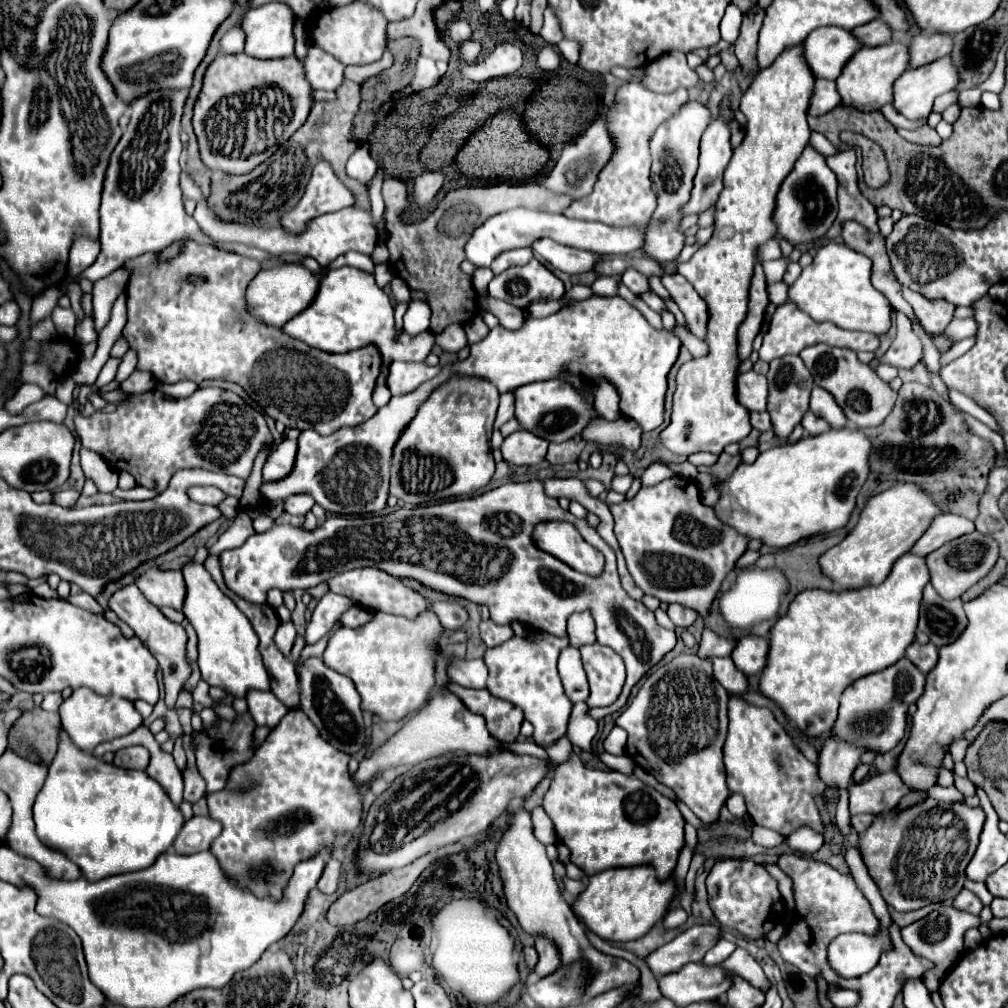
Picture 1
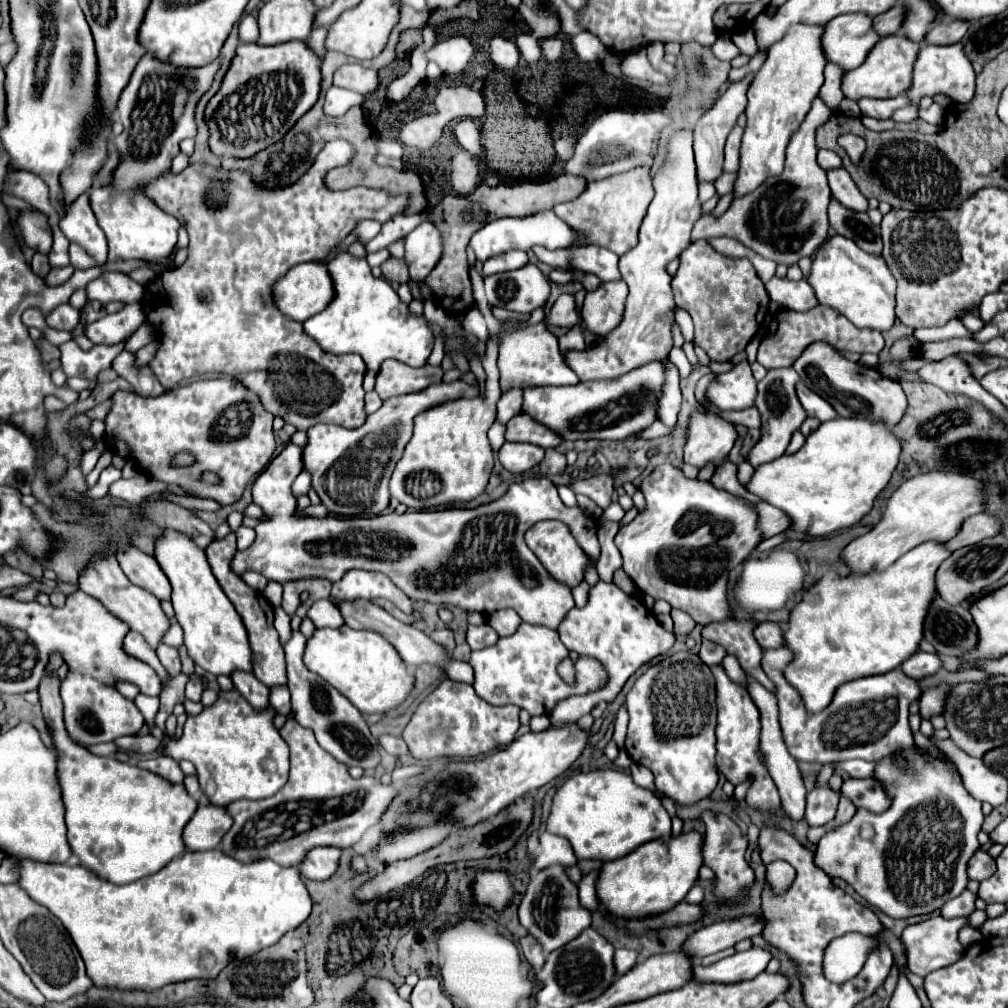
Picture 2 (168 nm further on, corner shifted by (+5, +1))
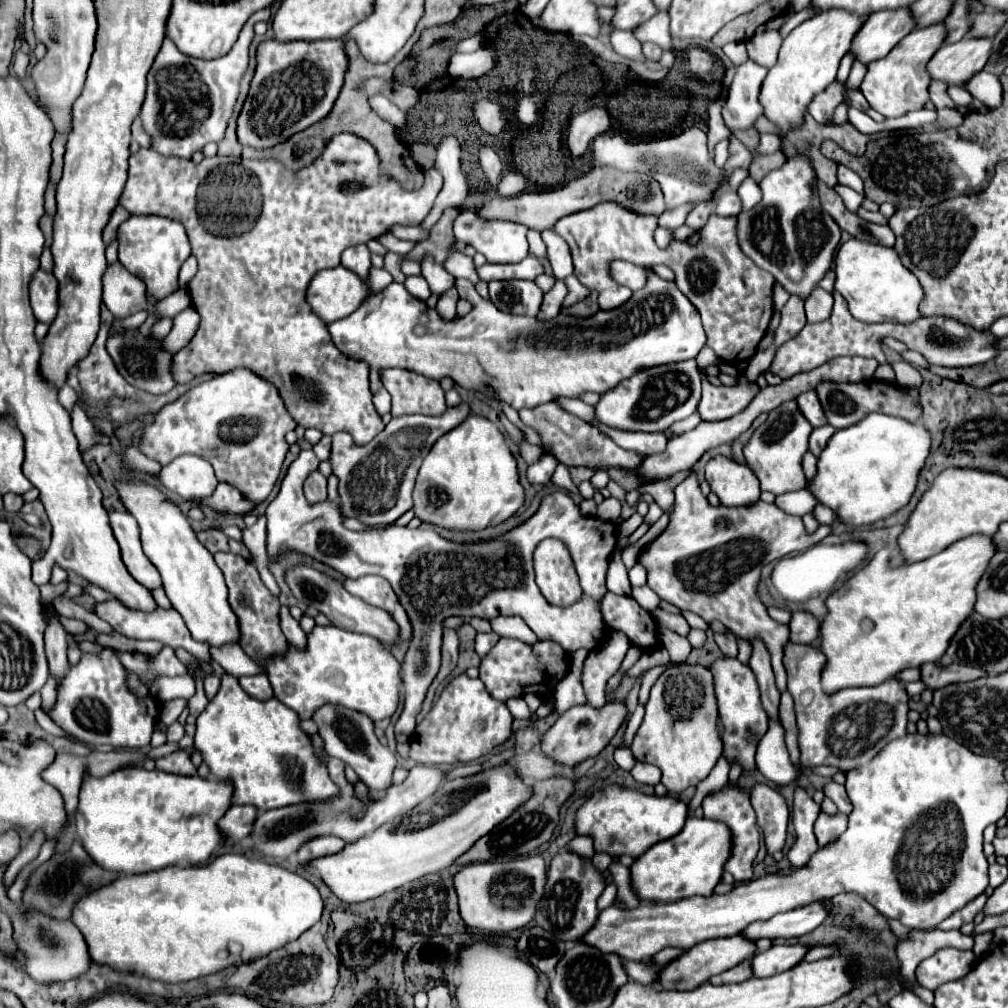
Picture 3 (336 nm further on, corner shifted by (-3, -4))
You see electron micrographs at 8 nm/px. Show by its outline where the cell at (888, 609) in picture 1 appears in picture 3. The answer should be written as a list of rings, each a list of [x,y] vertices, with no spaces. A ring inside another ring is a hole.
[[[971,535],[925,561],[899,567],[893,567],[891,561],[879,561],[881,557],[877,551],[871,563],[859,569],[827,599],[829,615],[821,623],[821,651],[829,657],[821,675],[823,689],[833,693],[843,687],[877,685],[907,667],[939,661],[947,651],[949,639],[953,639],[955,631],[975,613],[975,587],[983,577],[983,571],[987,571],[987,563],[995,551],[997,547],[987,535]]]

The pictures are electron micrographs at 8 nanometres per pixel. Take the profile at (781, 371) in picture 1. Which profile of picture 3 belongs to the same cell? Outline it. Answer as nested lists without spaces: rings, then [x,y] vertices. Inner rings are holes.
[[[789,401],[777,409],[773,409],[767,421],[755,429],[749,443],[743,447],[745,465],[755,473],[761,483],[761,491],[771,491],[773,495],[783,495],[789,491],[799,491],[807,487],[807,479],[801,469],[803,455],[807,453],[807,439],[813,427],[799,413],[795,401]]]

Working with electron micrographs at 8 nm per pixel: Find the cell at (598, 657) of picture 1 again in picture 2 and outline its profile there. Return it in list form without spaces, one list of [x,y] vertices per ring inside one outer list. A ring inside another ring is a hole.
[[[521,624],[513,636],[499,638],[495,646],[489,646],[471,654],[469,664],[475,670],[473,688],[489,704],[495,704],[495,706],[517,704],[519,708],[527,710],[531,716],[541,716],[541,714],[549,716],[557,706],[557,702],[571,696],[583,696],[583,694],[601,690],[607,686],[607,680],[609,680],[605,666],[597,658],[585,656],[576,660],[575,686],[567,686],[563,680],[559,680],[559,674],[555,670],[559,660],[567,656],[569,656],[569,650],[563,646],[555,630],[549,630],[545,626]]]

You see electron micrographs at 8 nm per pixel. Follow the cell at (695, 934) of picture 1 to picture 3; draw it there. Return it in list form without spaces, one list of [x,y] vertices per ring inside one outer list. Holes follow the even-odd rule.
[[[811,903],[787,913],[779,913],[775,917],[771,917],[769,921],[759,921],[759,923],[751,923],[743,935],[747,939],[761,939],[761,937],[769,937],[769,939],[777,939],[777,937],[801,937],[805,933],[811,933],[813,929],[817,929],[827,917],[827,907],[823,903]]]

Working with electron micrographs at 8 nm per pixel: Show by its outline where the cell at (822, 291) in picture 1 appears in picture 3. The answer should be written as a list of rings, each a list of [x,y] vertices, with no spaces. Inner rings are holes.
[[[849,239],[847,243],[843,243],[835,255],[835,273],[837,273],[837,281],[835,281],[835,291],[839,291],[847,303],[849,303],[849,311],[855,319],[863,321],[863,323],[913,323],[917,321],[919,315],[919,303],[923,301],[923,287],[919,283],[919,279],[915,279],[915,275],[911,275],[911,271],[907,271],[907,267],[903,267],[897,251],[893,247],[883,247],[879,243],[867,243],[861,239]]]

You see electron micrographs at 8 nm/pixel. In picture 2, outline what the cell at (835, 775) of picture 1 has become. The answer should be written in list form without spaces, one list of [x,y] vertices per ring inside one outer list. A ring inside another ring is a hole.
[[[829,784],[815,786],[815,790],[807,794],[805,820],[809,822],[809,826],[823,826],[835,816],[837,804],[839,804],[839,792],[831,790]]]

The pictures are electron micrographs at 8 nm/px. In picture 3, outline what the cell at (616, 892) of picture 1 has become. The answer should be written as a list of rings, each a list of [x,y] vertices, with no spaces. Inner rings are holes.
[[[689,817],[683,831],[667,841],[653,845],[631,865],[631,881],[643,901],[677,901],[695,895],[711,895],[721,881],[723,867],[731,857],[727,843],[733,843],[729,827],[715,819]]]

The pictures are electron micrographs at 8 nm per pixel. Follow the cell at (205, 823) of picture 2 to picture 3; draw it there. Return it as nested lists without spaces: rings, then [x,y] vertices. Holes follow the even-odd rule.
[[[233,805],[219,821],[219,829],[223,829],[223,835],[227,835],[229,841],[241,841],[249,837],[255,819],[257,819],[257,807]]]

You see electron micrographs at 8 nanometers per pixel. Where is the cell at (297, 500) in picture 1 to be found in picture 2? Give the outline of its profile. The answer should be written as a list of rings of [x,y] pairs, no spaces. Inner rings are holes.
[[[303,470],[303,472],[295,478],[295,482],[293,482],[293,486],[291,486],[291,492],[293,492],[295,498],[299,498],[299,496],[305,496],[305,494],[309,492],[309,488],[311,488],[311,476],[309,476],[309,472]]]

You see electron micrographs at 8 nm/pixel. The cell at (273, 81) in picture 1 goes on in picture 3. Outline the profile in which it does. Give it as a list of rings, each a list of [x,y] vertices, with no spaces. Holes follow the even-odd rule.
[[[263,41],[257,49],[257,69],[249,95],[237,119],[237,137],[241,145],[273,147],[291,135],[321,121],[333,109],[349,69],[345,41]]]

